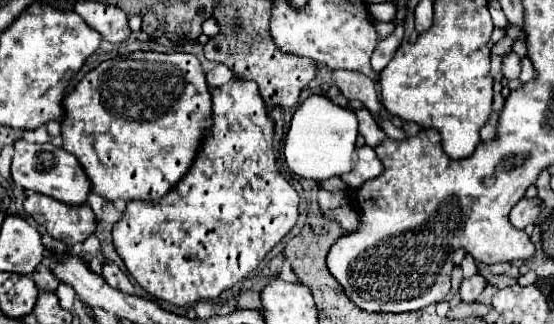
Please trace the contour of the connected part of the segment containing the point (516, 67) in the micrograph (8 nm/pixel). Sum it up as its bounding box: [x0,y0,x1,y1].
[502,53,520,79]

